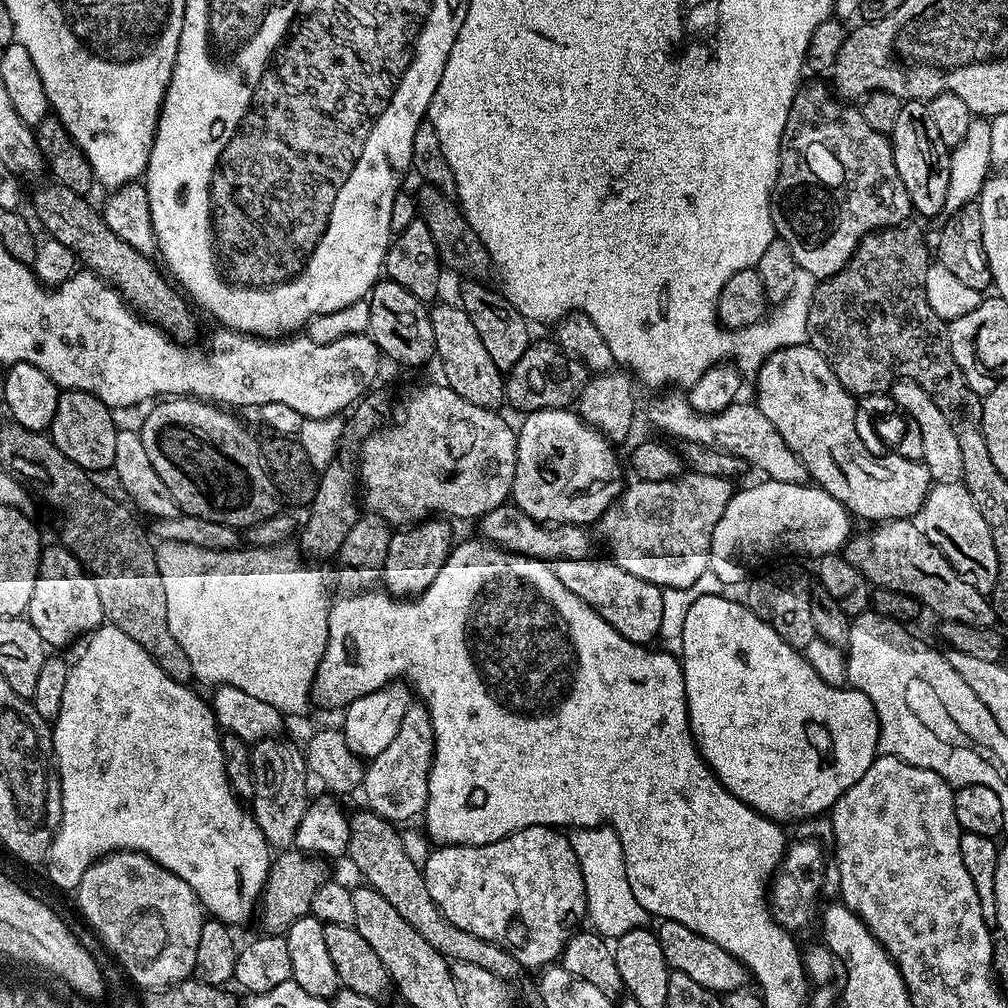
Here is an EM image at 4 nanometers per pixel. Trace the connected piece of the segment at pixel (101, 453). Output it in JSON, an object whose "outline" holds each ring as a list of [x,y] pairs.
{"outline":[[[75,390],[61,391],[58,410],[54,414],[54,422],[50,429],[50,438],[74,462],[89,474],[97,474],[103,468],[112,468],[114,462],[114,438],[118,431],[118,424],[112,421],[113,409],[106,407],[97,396],[88,392]]]}

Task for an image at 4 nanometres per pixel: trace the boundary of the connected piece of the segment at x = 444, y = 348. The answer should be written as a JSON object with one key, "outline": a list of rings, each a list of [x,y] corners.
{"outline":[[[437,303],[430,311],[430,322],[434,326],[434,342],[436,343],[435,359],[440,360],[440,368],[444,371],[443,383],[454,390],[454,394],[462,394],[466,402],[474,402],[474,406],[499,409],[505,403],[505,373],[494,364],[489,351],[482,344],[477,327],[470,322],[466,310],[459,303]]]}

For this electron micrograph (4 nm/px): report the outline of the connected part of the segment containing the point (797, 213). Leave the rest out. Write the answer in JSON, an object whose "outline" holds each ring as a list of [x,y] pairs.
{"outline":[[[827,83],[808,84],[796,89],[796,97],[792,99],[790,114],[786,118],[786,126],[782,130],[782,142],[780,143],[780,165],[776,175],[776,185],[772,187],[772,221],[776,227],[776,235],[785,240],[801,273],[816,276],[817,281],[828,279],[829,276],[838,274],[850,262],[850,258],[856,252],[860,239],[869,236],[871,232],[881,232],[884,228],[893,228],[899,224],[909,223],[913,215],[910,194],[906,194],[906,186],[902,186],[902,178],[898,178],[898,166],[894,166],[894,154],[892,153],[892,141],[887,135],[873,128],[862,118],[859,107],[848,102],[841,102],[834,95],[833,89]]]}

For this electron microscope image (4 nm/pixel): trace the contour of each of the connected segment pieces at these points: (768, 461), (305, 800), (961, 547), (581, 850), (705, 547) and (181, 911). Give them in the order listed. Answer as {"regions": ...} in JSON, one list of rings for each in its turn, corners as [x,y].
{"regions":[[[[683,395],[676,396],[673,400],[656,400],[652,404],[652,409],[648,412],[648,420],[656,428],[661,428],[665,432],[663,435],[676,436],[677,441],[690,440],[692,442],[702,442],[702,446],[717,448],[719,452],[729,452],[738,458],[742,458],[745,465],[757,468],[769,480],[778,482],[790,482],[798,484],[809,479],[806,466],[786,446],[782,434],[774,430],[772,423],[758,410],[755,403],[740,404],[734,402],[726,410],[715,412],[709,416],[701,416],[690,406],[690,402]]],[[[283,735],[271,736],[251,745],[254,792],[250,811],[269,845],[276,850],[288,850],[295,845],[298,822],[302,822],[302,814],[306,814],[310,803],[305,753],[300,744],[284,739]]],[[[960,480],[933,483],[924,505],[918,513],[918,524],[930,543],[949,560],[950,566],[967,583],[985,594],[991,594],[998,582],[998,554],[994,554],[994,538],[990,538],[990,526],[978,510],[978,502],[970,498],[970,490]]],[[[607,826],[599,828],[578,828],[571,833],[572,849],[578,858],[578,866],[582,870],[582,882],[586,882],[586,902],[588,903],[587,919],[592,919],[591,927],[605,938],[615,938],[635,928],[645,927],[649,923],[648,912],[638,906],[638,898],[634,898],[634,890],[630,890],[630,878],[626,874],[626,862],[622,854],[622,842],[614,829]]],[[[691,470],[666,482],[636,480],[629,483],[598,521],[600,536],[612,551],[609,552],[611,560],[622,566],[622,570],[630,570],[630,574],[651,584],[658,584],[661,589],[685,588],[698,582],[698,578],[709,571],[710,538],[714,534],[714,526],[718,526],[718,518],[722,518],[722,510],[726,510],[732,498],[732,483],[731,479],[722,476],[707,476]]],[[[109,852],[108,855],[100,857],[96,863],[91,864],[85,870],[80,879],[80,885],[74,889],[74,896],[76,896],[77,902],[80,903],[80,906],[78,905],[79,915],[84,918],[93,932],[99,936],[101,943],[112,954],[116,963],[124,970],[127,979],[133,985],[139,986],[141,984],[144,990],[172,988],[174,985],[181,984],[184,980],[189,979],[195,973],[196,959],[198,958],[198,942],[202,938],[202,926],[206,919],[206,913],[200,900],[194,894],[194,890],[190,890],[190,886],[186,886],[186,882],[182,882],[182,878],[178,878],[178,874],[174,874],[160,864],[156,864],[142,852]]]]}

